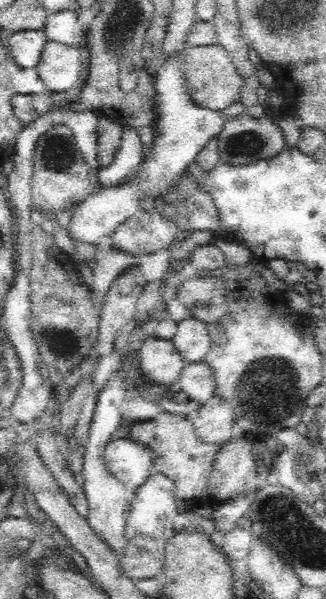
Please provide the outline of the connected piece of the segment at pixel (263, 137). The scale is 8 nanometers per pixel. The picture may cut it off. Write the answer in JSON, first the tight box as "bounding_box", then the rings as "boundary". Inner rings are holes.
{"bounding_box":[217,112,286,166],"boundary":[[[247,112],[227,118],[222,132],[217,136],[220,160],[232,166],[247,165],[257,160],[271,159],[286,148],[286,141],[280,127],[269,116],[251,117]]]}

